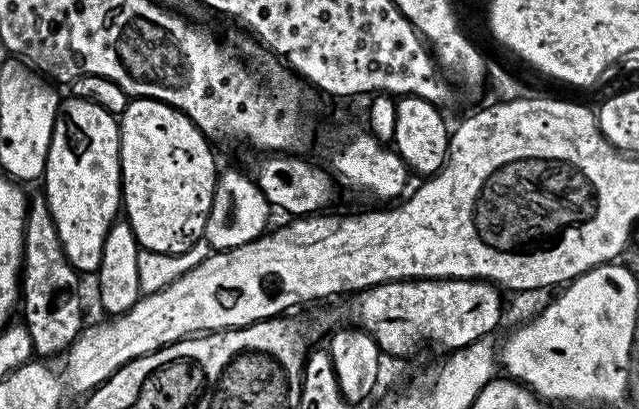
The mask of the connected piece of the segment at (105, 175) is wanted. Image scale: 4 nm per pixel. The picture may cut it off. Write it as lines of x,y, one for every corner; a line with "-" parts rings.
69,97
70,99
63,98
58,108
58,116
54,122
54,132
50,138
50,148
46,154
46,165
44,174
46,174
46,188
44,194
46,197
46,204
54,218
56,229
60,233
60,241
62,242
62,252
68,257
68,261
74,267
74,270
79,273
97,272
100,261
102,260
102,250
104,249
104,241
108,229
113,225
115,219
119,218
120,208
122,207
122,162
118,154
120,153
120,145
118,144
120,138
120,123
115,116
108,114
108,112
87,99
79,99
77,97

